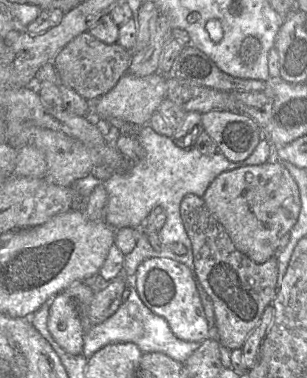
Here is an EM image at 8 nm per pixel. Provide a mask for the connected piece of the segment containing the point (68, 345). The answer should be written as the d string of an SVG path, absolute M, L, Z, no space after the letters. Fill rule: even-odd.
M65 292L57 294L49 310L48 328L54 340L69 354L83 354L84 329L78 307Z

